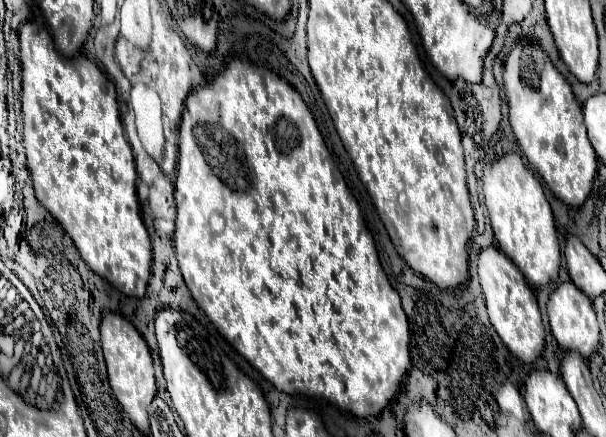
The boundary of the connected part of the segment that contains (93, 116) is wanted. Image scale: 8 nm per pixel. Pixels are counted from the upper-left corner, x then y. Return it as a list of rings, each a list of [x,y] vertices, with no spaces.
[[[23,23],[21,29],[19,29],[19,43],[21,43],[21,105],[23,105],[23,125],[25,125],[25,129],[23,129],[23,145],[25,145],[27,169],[29,169],[31,179],[33,179],[35,195],[37,195],[39,203],[59,221],[59,225],[65,229],[65,233],[73,239],[73,243],[75,243],[81,259],[89,265],[91,271],[95,271],[99,277],[107,279],[117,291],[121,291],[121,293],[125,293],[129,297],[141,299],[145,295],[147,279],[151,275],[151,237],[149,237],[149,233],[147,233],[147,229],[143,225],[143,219],[141,219],[141,207],[139,207],[139,199],[137,199],[137,191],[135,191],[135,181],[137,181],[135,161],[133,161],[131,145],[127,143],[125,133],[123,133],[115,85],[85,55],[79,55],[75,59],[63,57],[55,49],[53,39],[51,39],[47,27],[43,27],[43,25]]]

